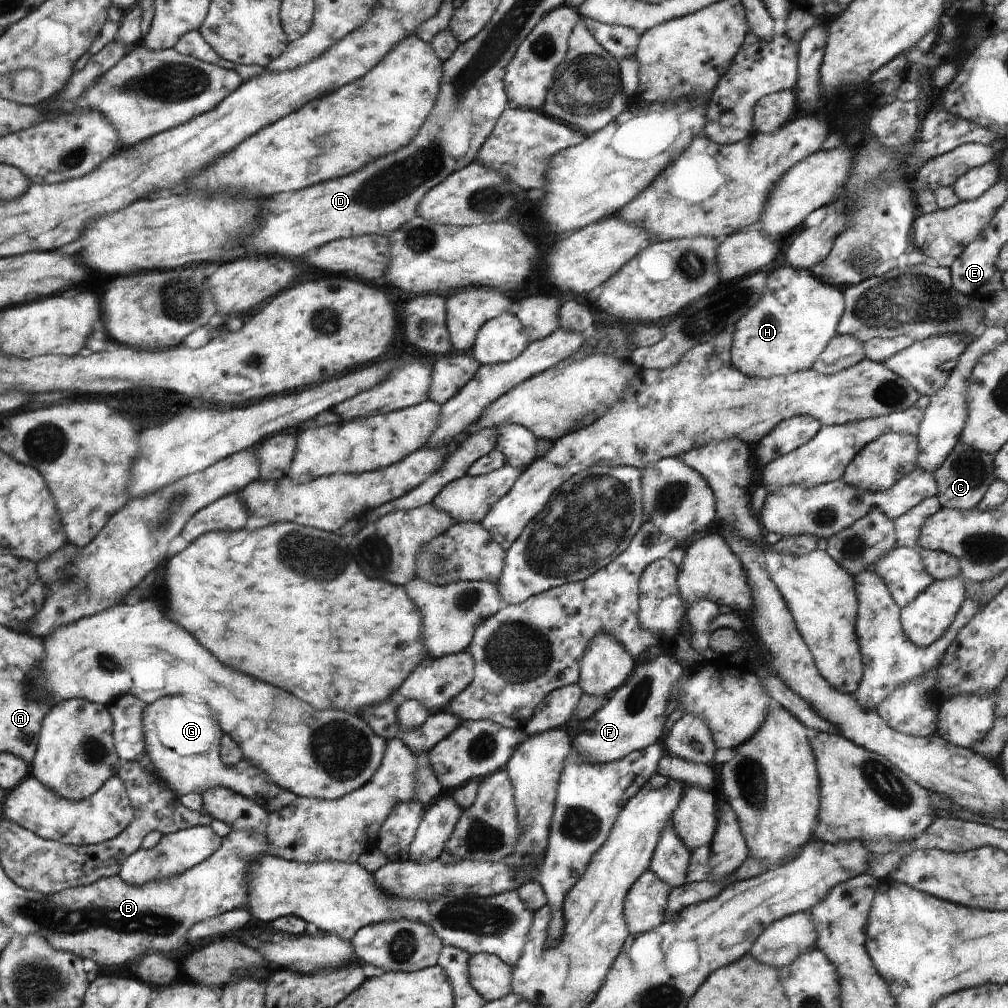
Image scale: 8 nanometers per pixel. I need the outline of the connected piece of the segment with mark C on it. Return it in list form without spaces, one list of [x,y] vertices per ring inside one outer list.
[[[958,441],[946,460],[933,472],[937,482],[938,500],[942,507],[970,510],[977,507],[988,487],[997,479],[995,455],[974,450],[971,446]]]

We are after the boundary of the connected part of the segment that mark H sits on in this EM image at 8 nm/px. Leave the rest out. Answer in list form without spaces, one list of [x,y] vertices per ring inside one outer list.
[[[786,265],[767,274],[767,281],[758,302],[734,324],[731,344],[731,366],[749,377],[767,379],[776,375],[812,369],[821,352],[837,334],[838,323],[845,311],[843,291],[816,278],[809,269],[798,270]]]

